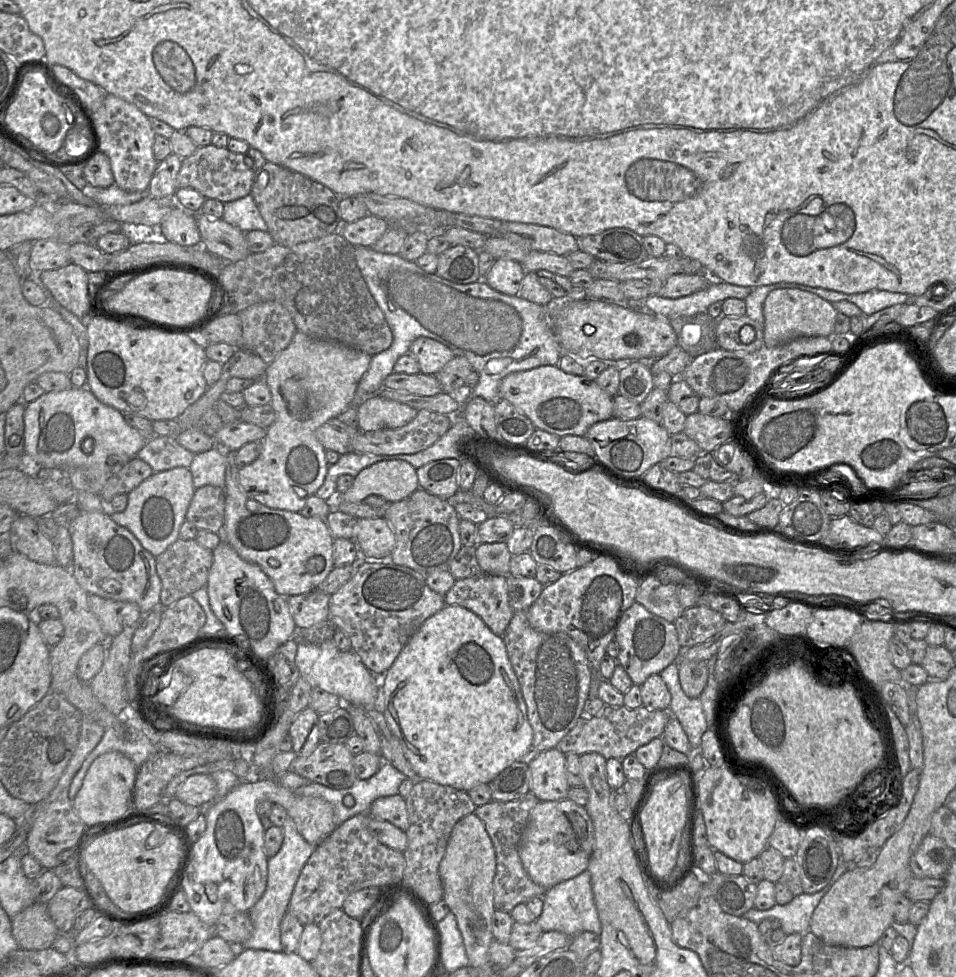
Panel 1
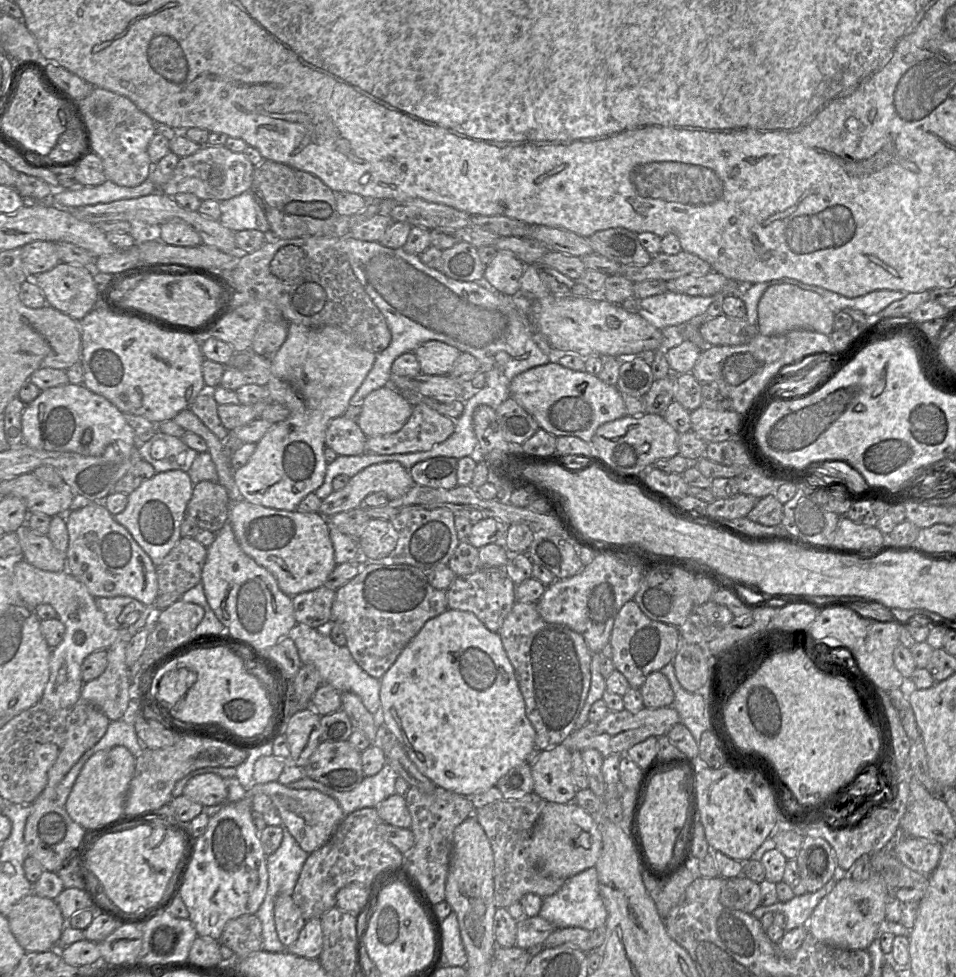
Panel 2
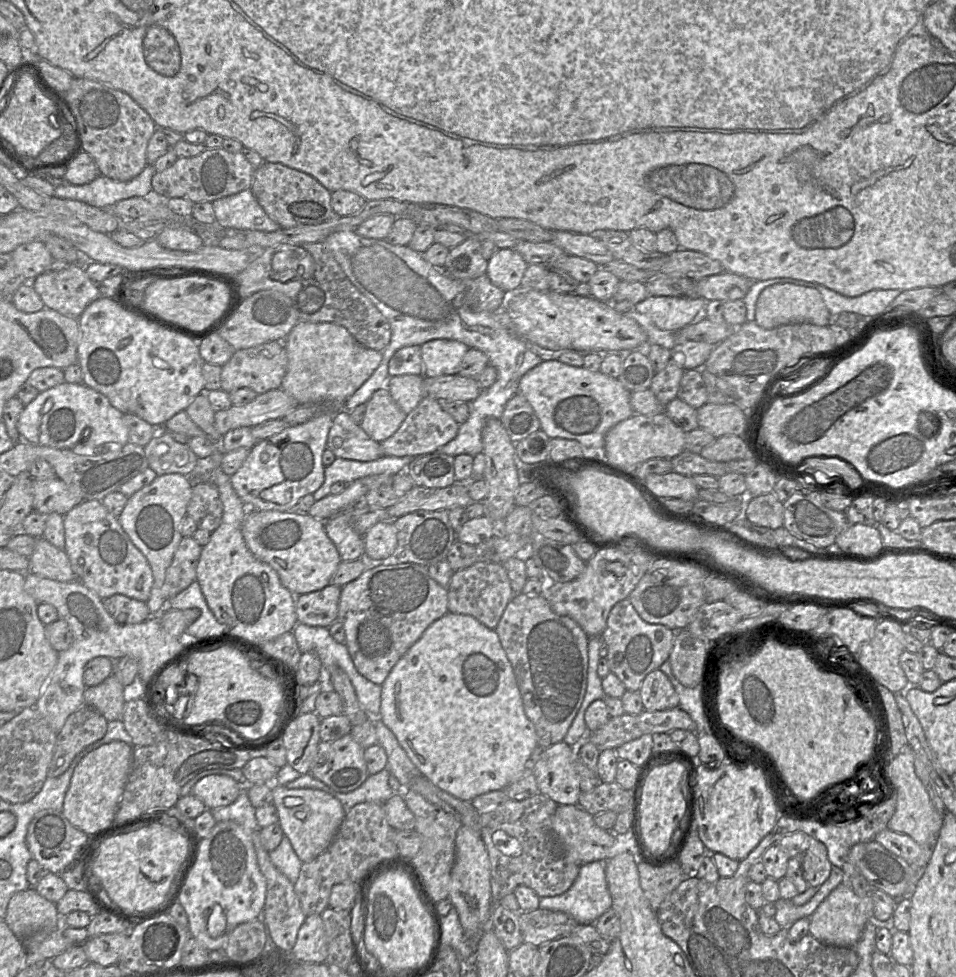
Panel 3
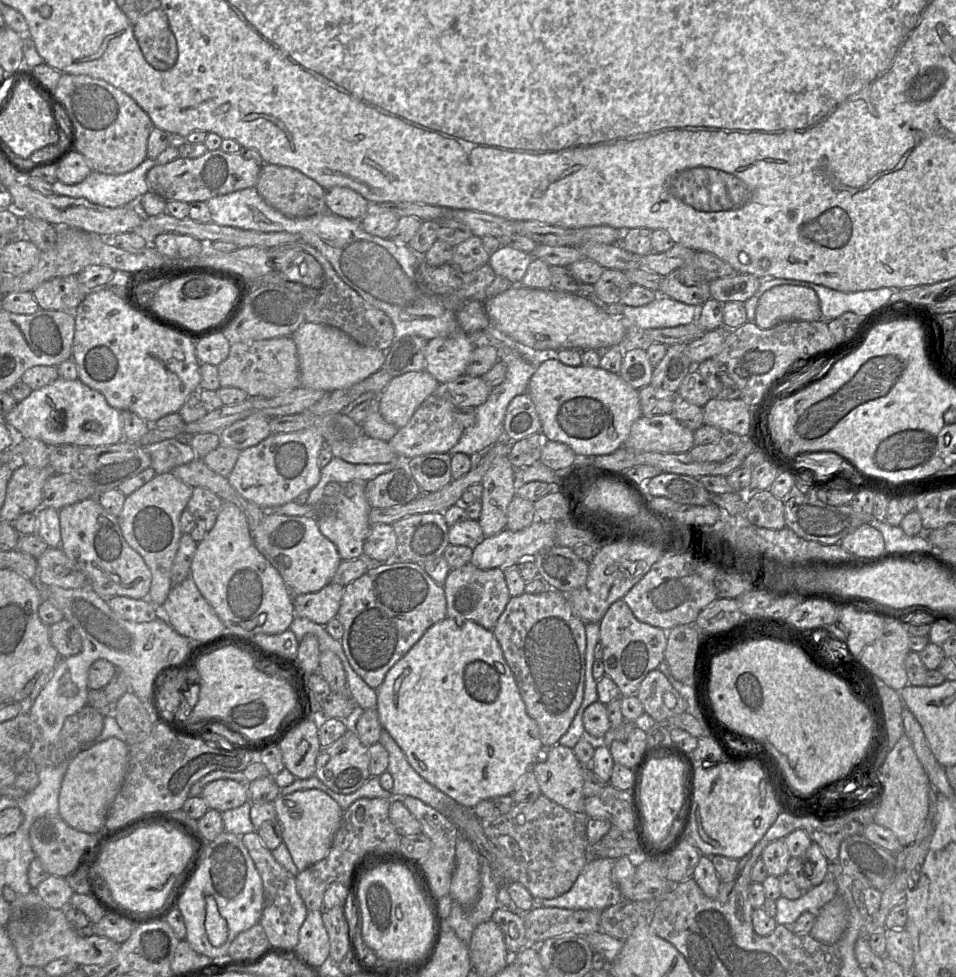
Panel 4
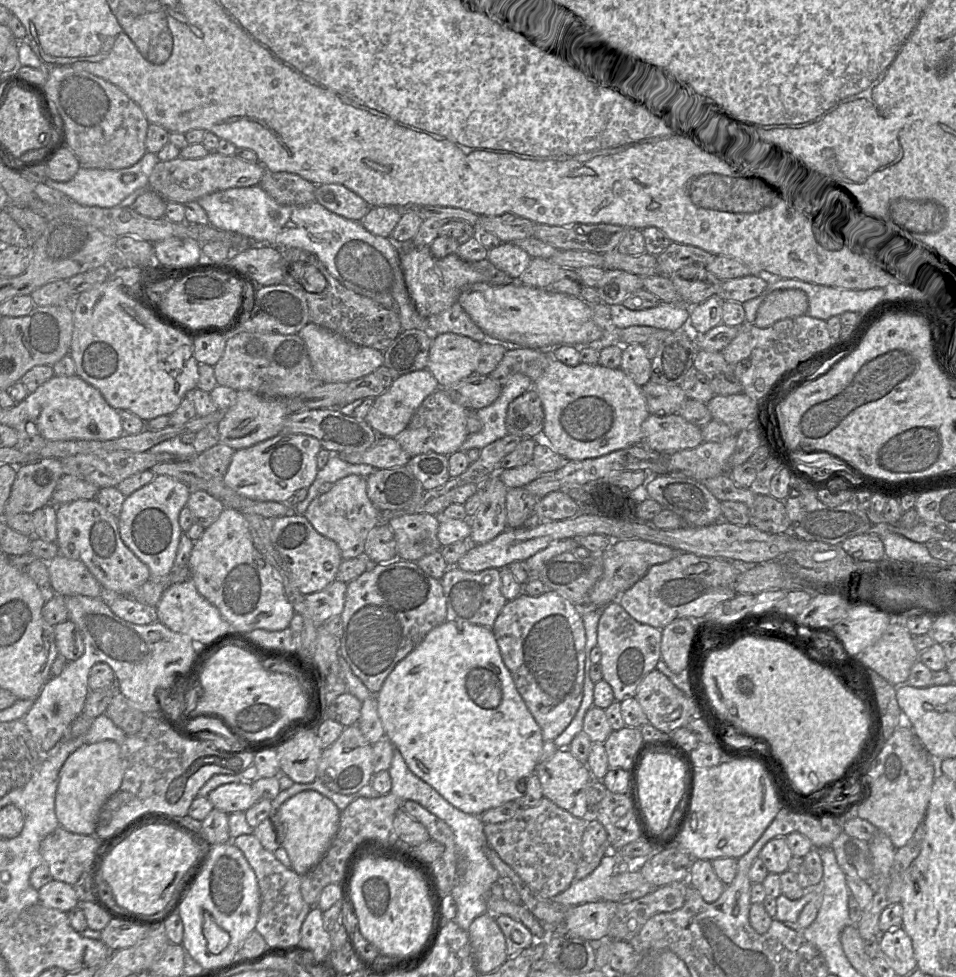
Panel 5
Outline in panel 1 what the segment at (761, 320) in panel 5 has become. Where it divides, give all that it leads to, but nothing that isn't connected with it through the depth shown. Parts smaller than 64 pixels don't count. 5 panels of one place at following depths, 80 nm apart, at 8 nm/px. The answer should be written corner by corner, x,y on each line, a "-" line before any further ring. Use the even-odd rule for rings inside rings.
781,288
771,291
763,304
764,345
776,347
795,338
833,335
838,310
833,303
804,290

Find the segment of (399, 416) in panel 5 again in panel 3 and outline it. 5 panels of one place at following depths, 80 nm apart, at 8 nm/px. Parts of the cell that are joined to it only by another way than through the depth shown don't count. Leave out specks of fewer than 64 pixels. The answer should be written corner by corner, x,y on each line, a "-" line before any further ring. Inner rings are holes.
406,374
390,377
386,387
392,399
407,415
425,398
424,375

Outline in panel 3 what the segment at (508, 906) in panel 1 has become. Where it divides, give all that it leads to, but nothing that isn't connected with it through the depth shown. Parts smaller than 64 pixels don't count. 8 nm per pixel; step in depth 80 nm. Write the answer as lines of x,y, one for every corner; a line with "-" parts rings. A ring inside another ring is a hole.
541,793
526,799
510,800
499,804
496,808
480,813
480,835
486,846
491,870
491,896
493,904
500,904
500,900
513,893
519,885
524,885
540,897
551,897
566,892
576,880
580,866
568,861
558,846
551,828
552,817
558,804

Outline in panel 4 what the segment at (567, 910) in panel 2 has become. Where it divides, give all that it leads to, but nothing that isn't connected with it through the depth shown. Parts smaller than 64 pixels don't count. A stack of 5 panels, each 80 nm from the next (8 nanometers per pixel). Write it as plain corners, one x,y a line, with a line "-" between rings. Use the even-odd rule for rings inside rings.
611,858
589,860
566,893
536,901
536,905
570,910
605,910
614,901
622,899
613,879
614,862

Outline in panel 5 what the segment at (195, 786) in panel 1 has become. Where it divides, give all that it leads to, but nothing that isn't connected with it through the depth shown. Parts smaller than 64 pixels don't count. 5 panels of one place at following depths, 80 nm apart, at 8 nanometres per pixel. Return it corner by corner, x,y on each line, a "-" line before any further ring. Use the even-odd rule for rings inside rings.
228,783
211,791
207,798
214,808
227,814
246,812
258,802
251,784

